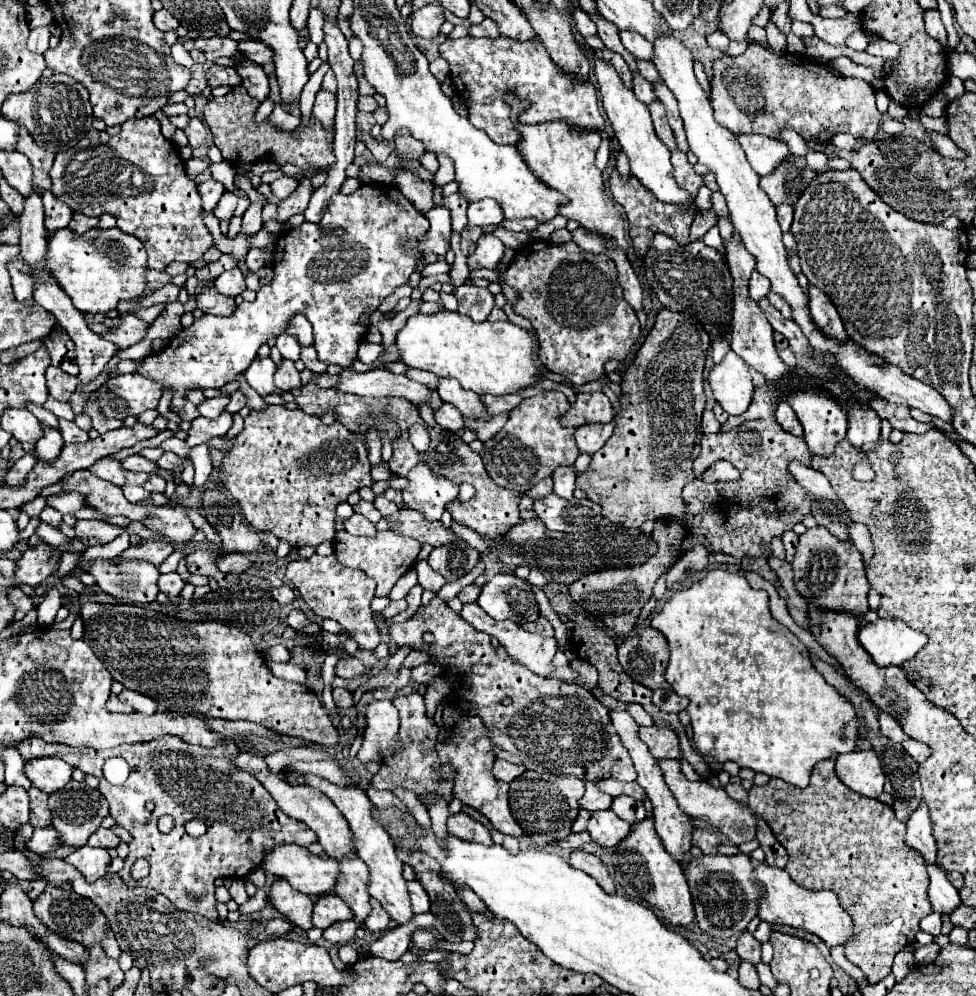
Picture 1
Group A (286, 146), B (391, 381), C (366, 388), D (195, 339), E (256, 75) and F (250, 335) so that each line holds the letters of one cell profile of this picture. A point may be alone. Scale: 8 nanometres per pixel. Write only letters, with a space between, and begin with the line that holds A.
A
B C
D F
E

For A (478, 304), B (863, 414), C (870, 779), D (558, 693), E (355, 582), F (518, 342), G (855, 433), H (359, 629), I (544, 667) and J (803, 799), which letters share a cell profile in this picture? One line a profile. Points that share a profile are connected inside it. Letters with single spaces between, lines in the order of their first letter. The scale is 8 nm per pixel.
A
B G
C
D
E H
F
I
J

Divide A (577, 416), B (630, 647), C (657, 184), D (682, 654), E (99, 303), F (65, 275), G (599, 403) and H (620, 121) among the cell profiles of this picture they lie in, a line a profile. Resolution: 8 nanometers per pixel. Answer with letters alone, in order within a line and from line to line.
A G
B
C H
D
E F

